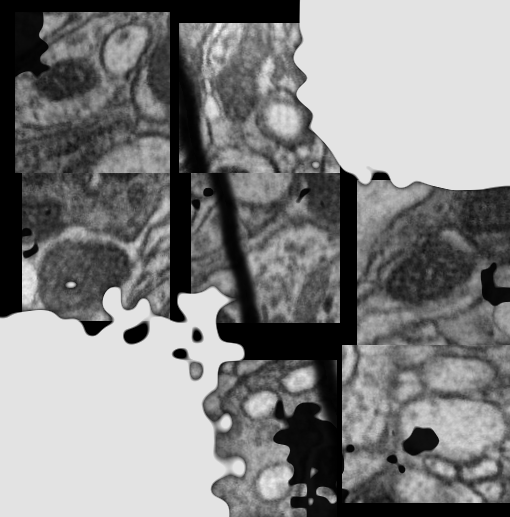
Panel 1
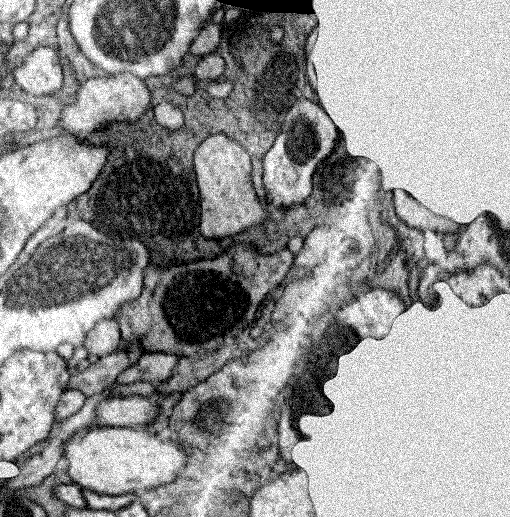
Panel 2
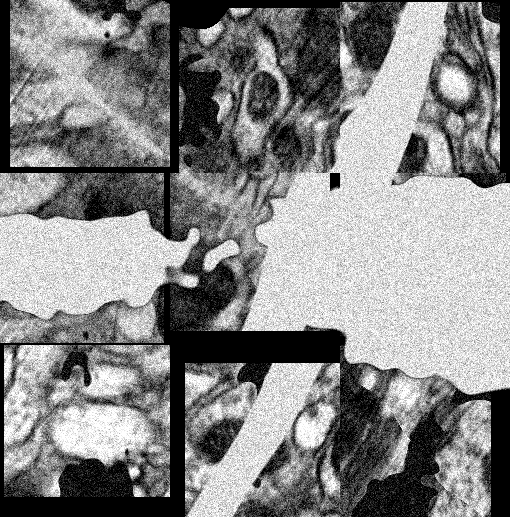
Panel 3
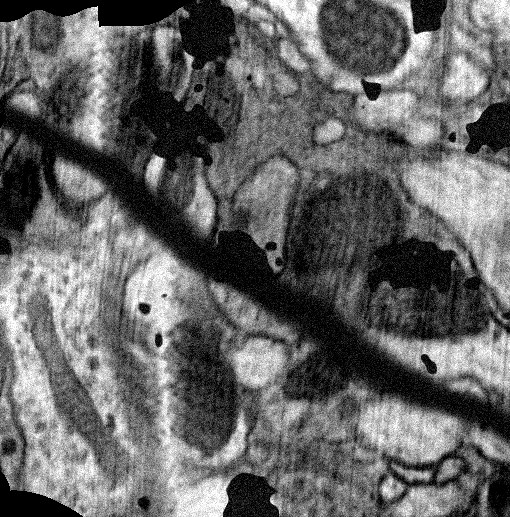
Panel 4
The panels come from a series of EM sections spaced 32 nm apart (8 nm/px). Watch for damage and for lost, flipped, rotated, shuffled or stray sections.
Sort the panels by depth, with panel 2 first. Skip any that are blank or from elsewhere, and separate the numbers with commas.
2, 4, 3, 1

